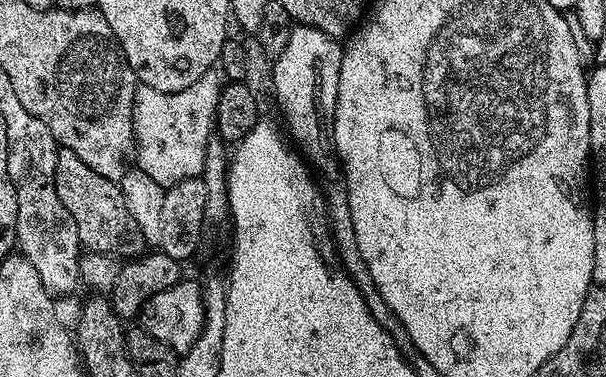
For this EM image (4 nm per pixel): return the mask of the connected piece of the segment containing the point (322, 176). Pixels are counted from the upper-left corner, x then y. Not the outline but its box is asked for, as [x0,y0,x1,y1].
[273,24,378,303]

